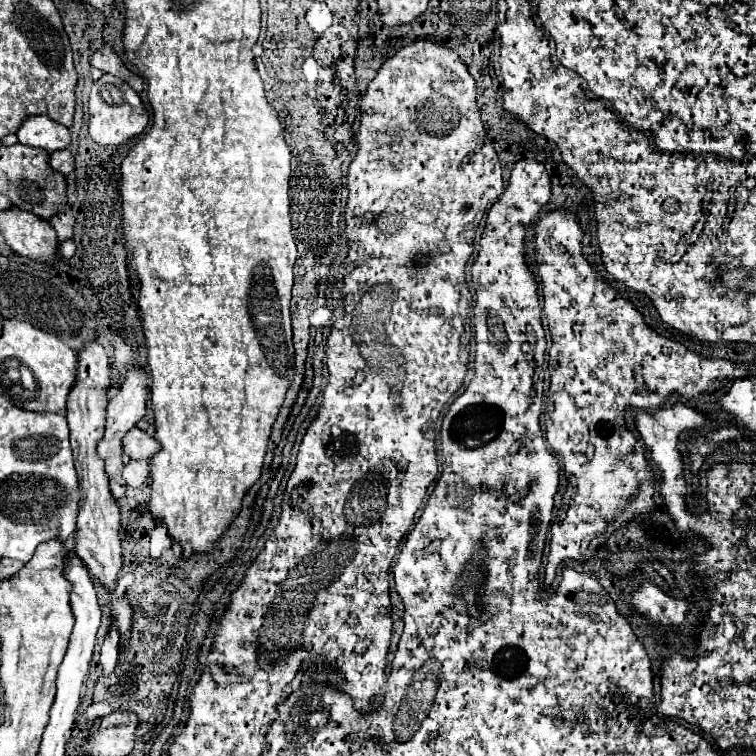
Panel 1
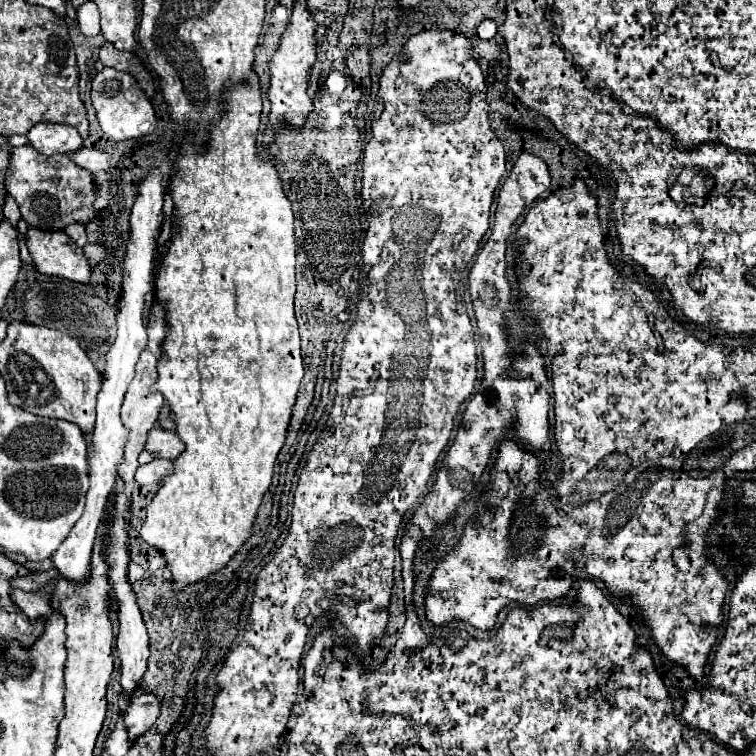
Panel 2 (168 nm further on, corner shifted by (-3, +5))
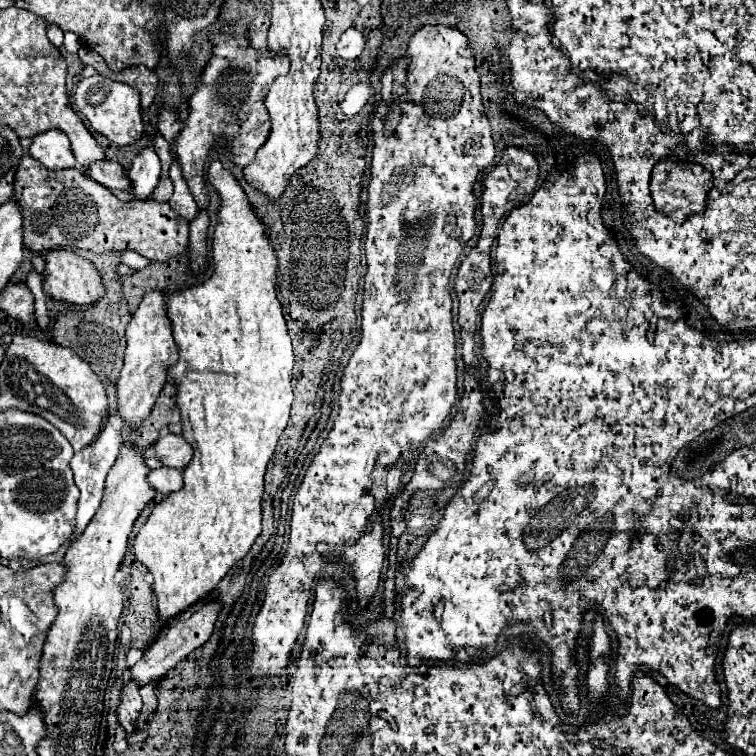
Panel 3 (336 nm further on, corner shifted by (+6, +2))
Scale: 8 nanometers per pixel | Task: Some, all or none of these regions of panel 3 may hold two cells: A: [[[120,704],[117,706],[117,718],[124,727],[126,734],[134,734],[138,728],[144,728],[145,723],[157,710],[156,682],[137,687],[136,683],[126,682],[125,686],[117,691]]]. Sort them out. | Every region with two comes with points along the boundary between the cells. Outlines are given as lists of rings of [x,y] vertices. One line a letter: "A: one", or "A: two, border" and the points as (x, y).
A: two, border (139, 687), (138, 693), (142, 700), (142, 706), (136, 719), (138, 727)

